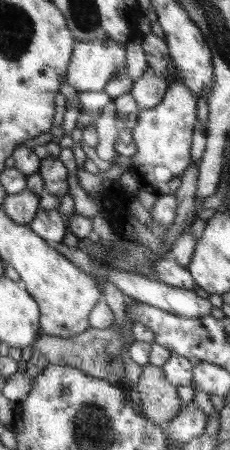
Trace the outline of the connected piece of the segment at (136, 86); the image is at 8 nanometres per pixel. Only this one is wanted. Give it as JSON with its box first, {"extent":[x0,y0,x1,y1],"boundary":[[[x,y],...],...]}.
{"extent":[130,66,167,110],"boundary":[[[148,66],[146,71],[135,80],[130,92],[141,110],[153,108],[161,103],[161,99],[167,94],[167,88],[165,79]]]}

